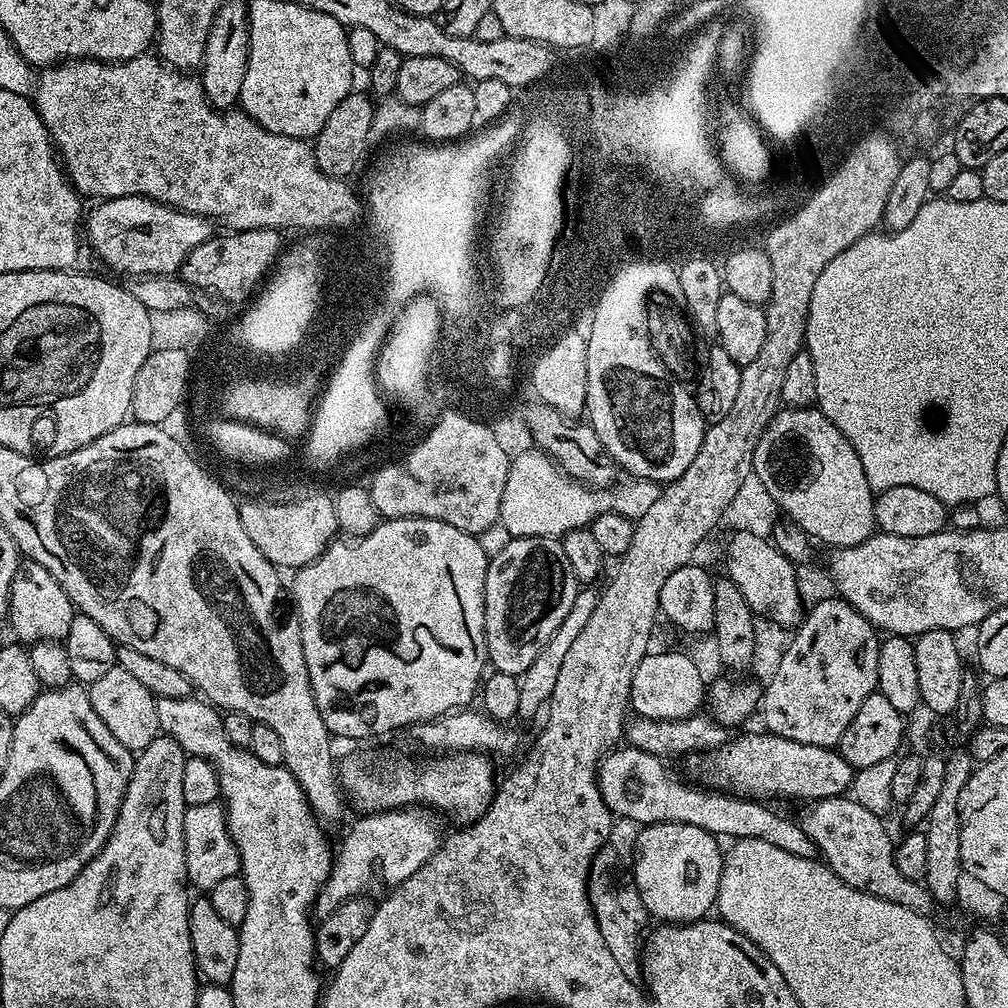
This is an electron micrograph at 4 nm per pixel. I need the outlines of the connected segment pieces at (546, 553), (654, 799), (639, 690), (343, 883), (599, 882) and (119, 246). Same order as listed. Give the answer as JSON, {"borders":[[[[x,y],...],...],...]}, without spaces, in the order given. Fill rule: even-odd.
{"borders":[[[[517,536],[502,550],[502,554],[491,557],[484,583],[484,643],[491,667],[519,677],[538,658],[538,650],[550,642],[554,630],[562,626],[578,591],[578,581],[570,561],[566,559],[563,543],[555,536]]],[[[617,746],[600,761],[598,765],[598,779],[600,781],[600,793],[611,810],[613,817],[624,820],[633,820],[636,826],[650,824],[689,824],[698,826],[702,830],[711,832],[717,838],[732,836],[733,841],[738,840],[765,840],[770,846],[778,846],[786,850],[786,854],[798,854],[798,858],[817,859],[816,843],[802,830],[802,826],[795,819],[778,816],[772,809],[767,808],[767,803],[756,798],[745,798],[735,794],[727,794],[722,790],[709,790],[704,786],[691,788],[688,784],[682,784],[668,773],[665,761],[661,757],[647,753],[645,750],[631,746]]],[[[649,651],[634,670],[634,682],[630,682],[631,711],[639,719],[678,720],[697,715],[706,700],[706,680],[700,677],[700,668],[688,656],[680,652]]],[[[399,807],[388,811],[373,811],[369,814],[361,815],[361,820],[356,820],[348,828],[348,833],[344,836],[340,848],[335,853],[332,862],[332,872],[326,878],[326,882],[320,887],[320,893],[316,896],[314,912],[317,917],[323,918],[329,916],[338,905],[343,904],[345,900],[352,900],[356,896],[363,896],[369,890],[375,880],[381,880],[387,886],[395,886],[406,882],[410,874],[414,874],[426,863],[426,861],[435,854],[436,849],[442,843],[442,831],[440,824],[435,820],[427,807]]],[[[612,846],[601,848],[599,854],[595,856],[588,877],[588,899],[591,902],[592,910],[595,914],[596,921],[599,924],[599,930],[602,931],[603,941],[610,949],[610,954],[614,957],[614,962],[621,967],[622,974],[630,981],[639,983],[643,979],[643,941],[646,927],[644,924],[649,923],[650,917],[642,902],[642,896],[638,893],[636,880],[633,878],[631,871],[620,866],[617,852]]],[[[119,196],[113,200],[101,199],[100,204],[86,216],[86,244],[96,251],[96,256],[108,268],[121,272],[127,278],[145,276],[170,276],[179,273],[180,267],[188,259],[190,250],[202,246],[214,235],[213,221],[195,216],[192,212],[182,212],[179,208],[169,208],[148,196]]]]}

